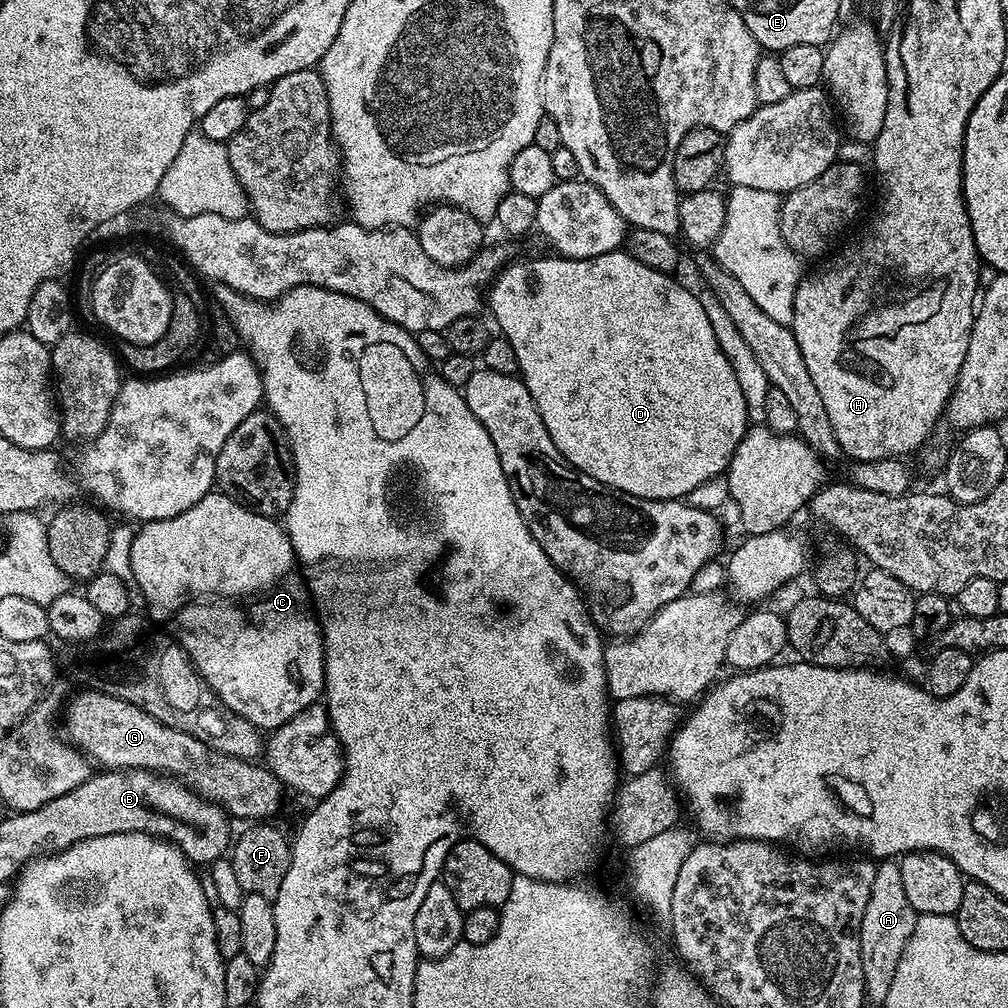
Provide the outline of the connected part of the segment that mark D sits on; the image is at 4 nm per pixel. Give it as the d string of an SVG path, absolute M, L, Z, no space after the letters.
M617 250L617 251L614 251L614 252L607 252L607 253L606 253L606 254L602 254L602 255L601 255L601 256L595 256L595 257L594 257L594 258L586 258L586 259L585 259L585 260L569 260L569 259L568 259L568 257L566 257L566 256L561 256L561 255L559 255L559 254L547 254L547 255L548 255L548 256L544 256L544 257L542 257L542 258L541 258L541 260L520 260L520 261L518 261L518 262L517 262L517 264L515 264L515 262L509 262L509 263L507 263L507 264L505 264L505 265L504 265L504 267L503 267L503 268L501 268L501 269L500 269L500 271L499 271L499 272L497 272L497 273L496 273L496 279L495 279L495 280L493 280L493 281L492 281L492 283L491 283L491 285L490 285L490 287L489 287L489 288L488 288L488 289L487 289L487 292L486 292L486 304L487 304L487 307L488 307L488 304L489 304L489 306L490 306L490 307L492 307L492 316L493 316L493 317L492 317L492 316L491 316L491 319L492 319L492 320L493 320L493 321L494 321L494 324L495 324L495 320L494 320L494 319L496 319L496 324L497 324L497 326L498 326L498 327L500 327L500 328L497 328L497 329L498 329L498 332L499 332L499 335L502 335L502 336L505 336L505 337L506 337L506 339L507 339L507 340L508 340L508 341L509 341L509 342L510 342L510 346L514 346L514 354L518 354L518 366L519 366L519 367L520 367L520 371L519 371L519 373L518 373L518 376L519 376L519 379L521 379L521 380L523 380L523 381L524 381L524 384L525 384L525 386L526 386L526 387L527 387L527 388L528 388L528 389L529 389L529 390L530 390L530 398L534 398L534 406L538 406L538 414L539 414L539 415L540 415L540 417L541 417L541 418L542 418L542 422L543 422L543 423L544 423L544 425L545 425L545 426L546 426L546 430L547 430L547 431L548 431L548 433L549 433L549 434L550 434L550 438L551 438L551 439L552 439L552 441L553 441L553 442L554 442L554 446L555 446L555 447L556 447L556 449L558 449L558 451L559 451L559 452L560 452L560 453L561 453L561 454L562 454L562 458L563 458L563 459L564 459L564 460L565 460L565 462L567 462L567 464L569 464L569 466L571 466L571 468L576 468L576 469L577 469L577 470L579 470L579 472L581 472L581 473L582 473L582 474L590 474L590 478L594 478L594 479L595 479L595 480L597 480L597 481L598 481L598 482L602 482L602 483L603 483L603 484L605 484L605 485L606 485L606 486L610 486L610 487L611 487L611 488L613 488L613 489L614 489L614 490L622 490L622 491L623 491L623 492L625 492L625 493L626 493L626 494L634 494L634 495L635 495L635 496L637 496L637 497L638 497L638 498L646 498L646 499L647 499L647 500L679 500L679 499L681 499L681 498L688 498L688 497L691 497L691 496L688 496L688 495L690 495L690 494L691 494L691 492L692 492L692 491L694 491L694 490L695 490L695 488L700 488L700 487L702 487L702 486L703 486L703 484L704 484L704 483L706 483L706 482L707 482L707 480L712 480L712 479L714 479L714 478L715 478L715 476L718 476L718 478L720 478L720 477L723 477L723 476L724 476L724 475L725 475L725 473L726 473L726 471L728 471L728 463L729 463L729 462L731 462L731 459L732 459L732 458L734 458L734 452L735 452L735 451L736 451L736 450L737 450L737 449L738 449L738 444L739 444L739 443L740 443L740 442L742 442L742 438L743 438L743 436L744 436L744 435L745 435L745 434L747 434L747 432L748 432L748 429L749 429L749 427L750 427L750 420L748 420L748 400L747 400L747 398L746 398L746 397L744 397L744 388L743 388L743 386L742 386L742 385L740 385L740 376L739 376L739 374L738 374L738 373L736 373L736 368L735 368L735 366L734 366L734 365L732 365L732 364L731 364L731 362L730 362L730 361L728 361L728 356L727 356L727 354L726 354L726 353L724 353L724 348L723 348L723 346L722 346L722 345L720 345L720 340L719 340L719 338L718 338L718 337L716 337L716 328L715 328L715 326L714 326L714 325L712 325L712 320L711 320L711 318L710 318L710 317L708 317L708 312L707 312L707 310L706 310L706 309L704 309L704 304L703 304L703 302L702 302L702 301L700 301L700 300L699 300L699 298L698 298L698 297L696 297L696 296L695 296L695 294L694 294L694 293L692 293L692 292L691 292L691 290L690 290L690 289L688 289L688 288L683 288L683 286L682 286L682 285L680 285L680 284L679 284L679 282L678 282L678 281L676 281L676 280L675 280L675 279L676 279L676 278L677 278L677 277L676 277L676 276L675 276L675 275L672 275L672 274L669 274L669 273L666 273L666 272L659 272L659 271L658 271L658 270L650 270L650 266L642 266L642 262L638 262L638 258L634 258L634 257L633 257L633 256L631 256L631 254L630 254L630 253L628 253L628 251L627 251L627 250Z

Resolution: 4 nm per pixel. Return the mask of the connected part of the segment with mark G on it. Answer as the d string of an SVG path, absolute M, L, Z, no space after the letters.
M95 690L80 691L84 692L67 701L62 728L72 747L80 749L89 761L100 763L101 769L141 768L171 776L204 799L219 804L229 817L248 820L244 822L267 821L279 810L285 785L263 763L222 754L189 732L158 722L146 710L122 698Z

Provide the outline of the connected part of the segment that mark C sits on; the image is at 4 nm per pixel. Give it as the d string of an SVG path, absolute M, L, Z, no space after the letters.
M213 490L198 502L194 502L190 510L182 510L182 514L174 518L141 523L136 528L136 537L130 546L130 566L136 575L136 588L144 591L149 617L152 615L156 620L168 620L185 604L185 608L180 612L180 647L188 653L188 659L192 661L200 677L214 690L221 704L249 720L255 728L271 730L282 726L287 720L294 718L294 714L306 710L321 699L324 690L324 635L320 632L320 622L314 615L307 583L296 563L296 555L290 546L290 538L284 531L283 523L277 522L271 516L263 516L243 508L238 501L232 500L219 490Z

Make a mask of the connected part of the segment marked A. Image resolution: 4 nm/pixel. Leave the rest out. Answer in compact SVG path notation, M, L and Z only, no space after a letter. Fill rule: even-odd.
M892 858L881 859L876 864L874 886L870 886L870 898L866 902L860 927L860 961L864 994L869 1005L883 1005L890 991L890 982L894 982L894 970L898 970L902 950L906 950L906 942L910 942L910 934L914 934L917 915L914 906L910 906L910 898L906 898L899 863Z

